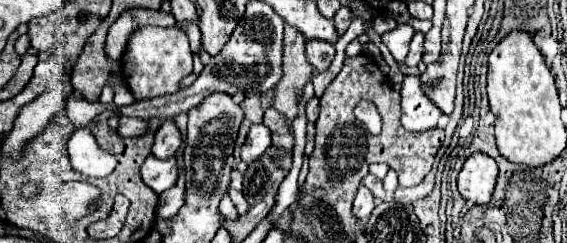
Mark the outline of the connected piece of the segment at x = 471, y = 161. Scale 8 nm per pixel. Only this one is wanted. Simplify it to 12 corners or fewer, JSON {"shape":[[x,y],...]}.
{"shape":[[476,151],[460,169],[458,191],[474,205],[492,197],[496,161]]}

